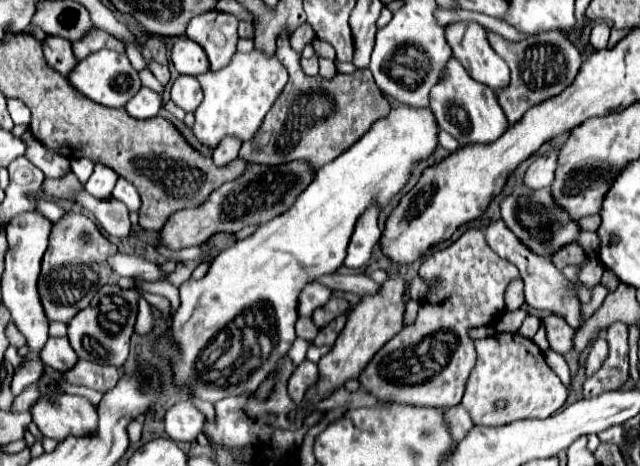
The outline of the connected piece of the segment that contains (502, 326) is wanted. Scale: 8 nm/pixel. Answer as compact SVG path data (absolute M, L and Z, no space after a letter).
M522 308L515 311L506 311L495 324L496 333L517 333L518 328L527 315L529 313Z

